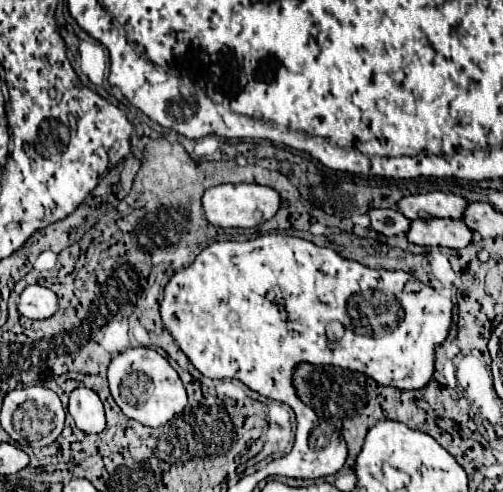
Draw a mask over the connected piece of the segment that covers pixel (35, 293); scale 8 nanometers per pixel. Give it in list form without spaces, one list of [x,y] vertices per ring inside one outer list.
[[[27,286],[19,298],[19,312],[25,318],[33,320],[45,320],[51,318],[59,308],[59,298],[53,290],[45,286]]]

